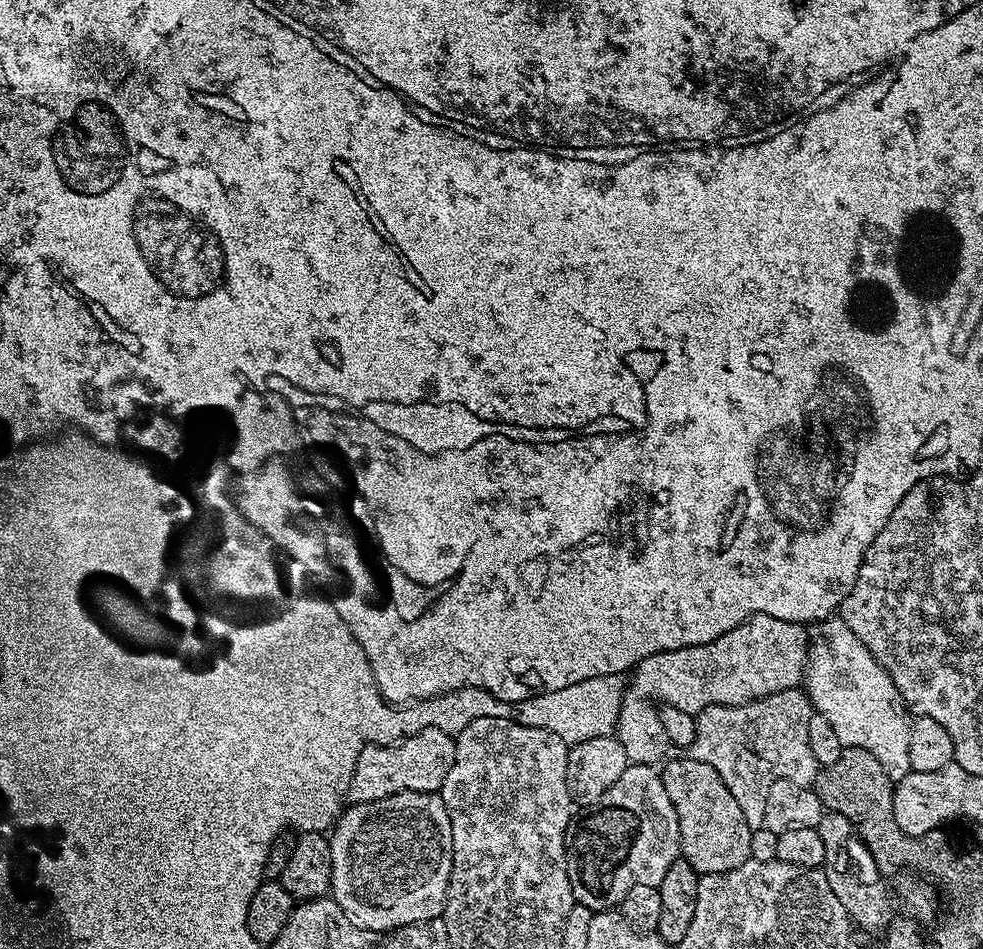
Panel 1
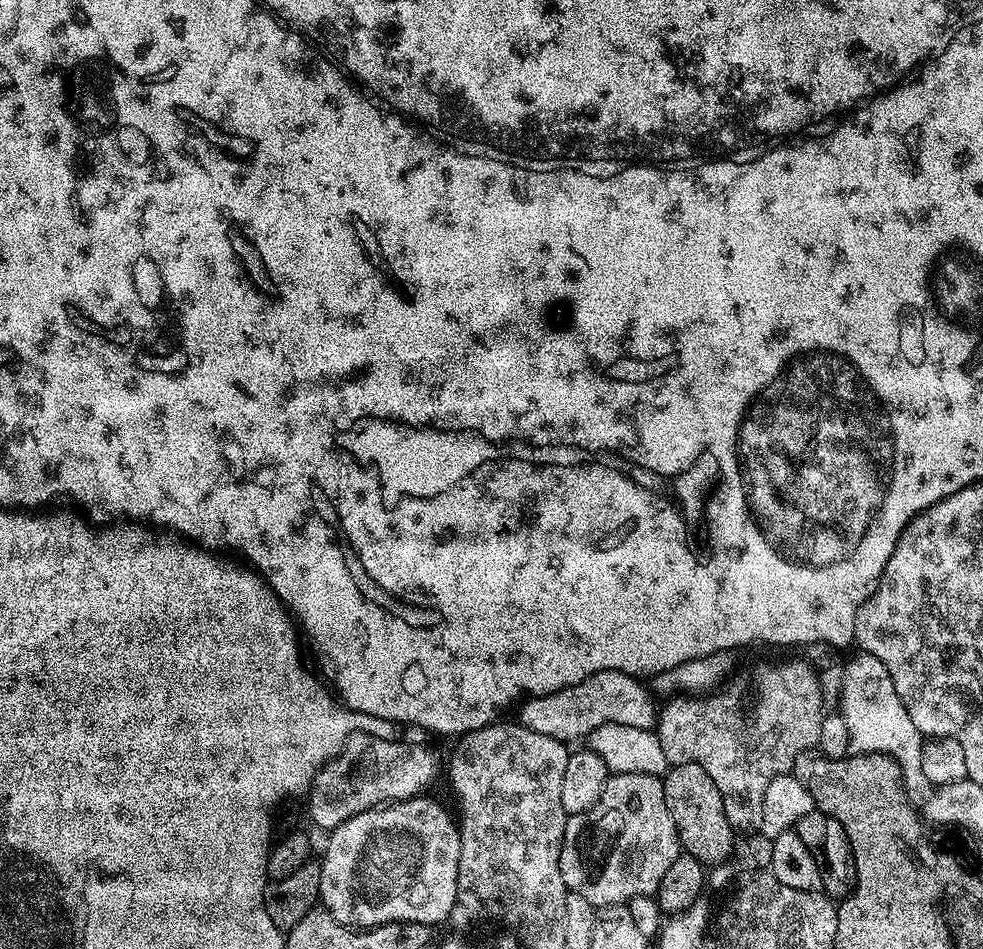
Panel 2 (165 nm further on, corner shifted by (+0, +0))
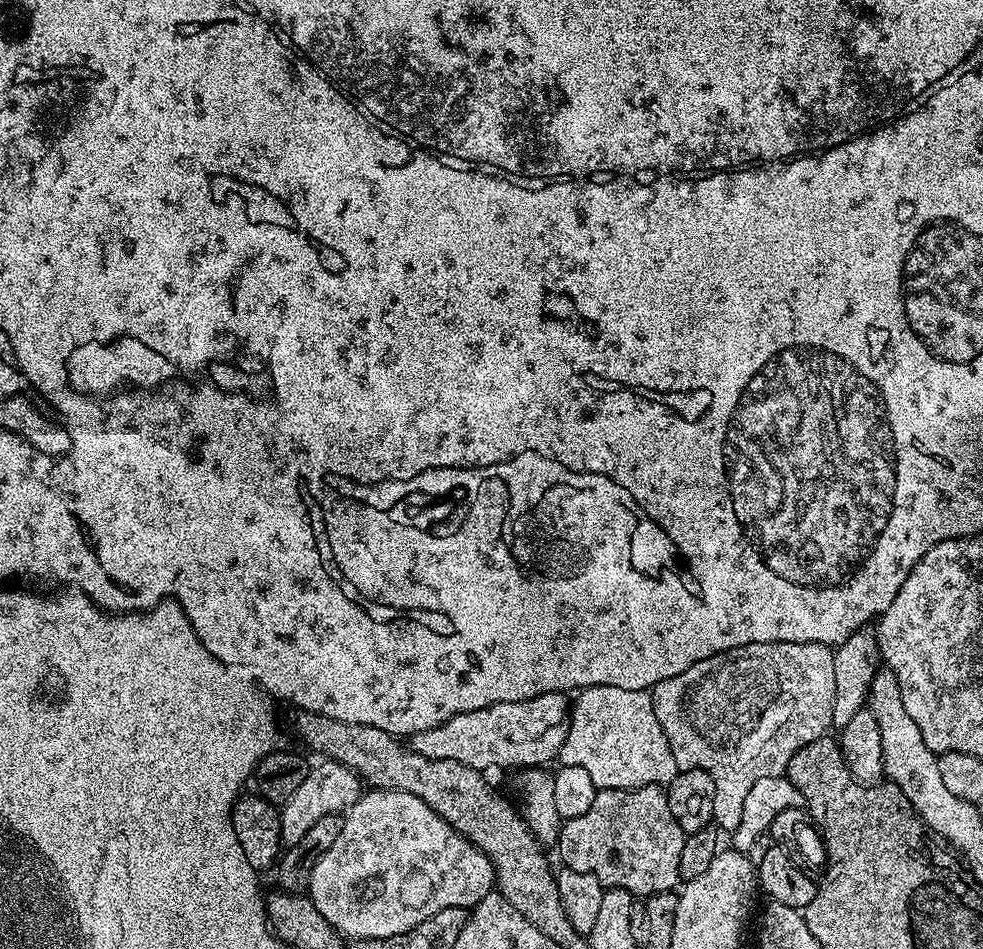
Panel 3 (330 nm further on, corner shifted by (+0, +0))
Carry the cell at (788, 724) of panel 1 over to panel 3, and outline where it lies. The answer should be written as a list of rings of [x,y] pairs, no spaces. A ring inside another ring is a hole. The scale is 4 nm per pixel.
[[[766,642],[747,644],[694,662],[690,670],[674,674],[650,689],[654,714],[662,722],[670,754],[680,770],[701,768],[714,778],[712,819],[721,833],[730,834],[742,822],[742,805],[758,778],[787,773],[790,758],[818,738],[829,735],[834,718],[834,651],[822,642]]]

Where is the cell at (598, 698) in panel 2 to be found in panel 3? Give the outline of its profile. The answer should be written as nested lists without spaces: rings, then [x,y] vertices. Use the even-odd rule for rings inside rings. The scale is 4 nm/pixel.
[[[547,692],[546,694],[538,694],[534,698],[526,698],[518,702],[498,702],[490,706],[482,706],[478,710],[470,710],[462,714],[454,714],[454,718],[450,718],[446,722],[442,722],[438,726],[434,726],[428,730],[415,732],[410,737],[410,747],[418,754],[422,754],[426,758],[446,758],[450,762],[462,762],[462,766],[470,766],[481,770],[489,770],[488,768],[500,768],[503,764],[520,764],[524,768],[535,768],[537,766],[551,765],[551,760],[555,761],[560,755],[560,747],[562,742],[568,740],[568,718],[570,715],[570,700],[569,697],[562,692]]]

